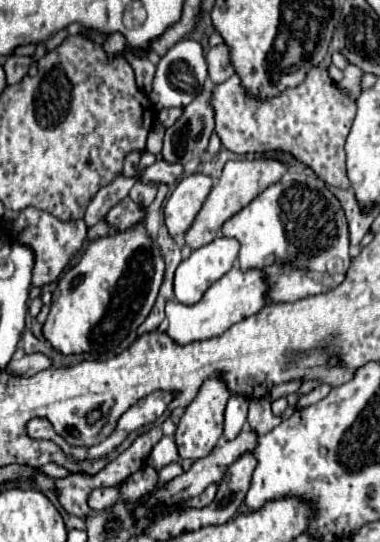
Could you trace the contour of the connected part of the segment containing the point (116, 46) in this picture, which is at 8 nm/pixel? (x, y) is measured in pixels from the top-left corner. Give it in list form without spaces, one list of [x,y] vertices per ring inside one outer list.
[[[112,34],[104,42],[104,52],[108,54],[108,58],[114,58],[116,54],[124,54],[126,48],[128,48],[128,44],[126,44],[122,34]]]

